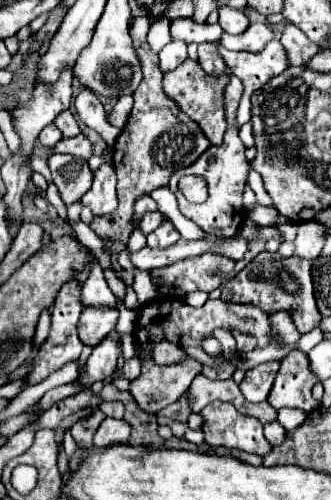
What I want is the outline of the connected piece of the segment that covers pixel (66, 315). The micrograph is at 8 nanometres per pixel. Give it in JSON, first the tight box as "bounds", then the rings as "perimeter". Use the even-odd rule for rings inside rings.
{"bounds":[28,280,82,384],"perimeter":[[[74,280],[68,282],[68,284],[64,284],[64,286],[60,288],[60,292],[58,292],[58,296],[56,296],[56,302],[54,302],[54,308],[52,308],[52,326],[50,326],[50,334],[48,334],[48,338],[44,340],[44,344],[40,346],[40,350],[38,350],[34,370],[28,374],[30,384],[42,382],[42,380],[48,378],[52,372],[60,370],[64,364],[68,364],[68,362],[80,358],[82,342],[80,342],[80,338],[78,338],[78,332],[76,332],[78,316],[80,316],[80,312],[82,312],[80,292],[82,292],[82,286],[80,286],[80,282],[74,282]]]}

